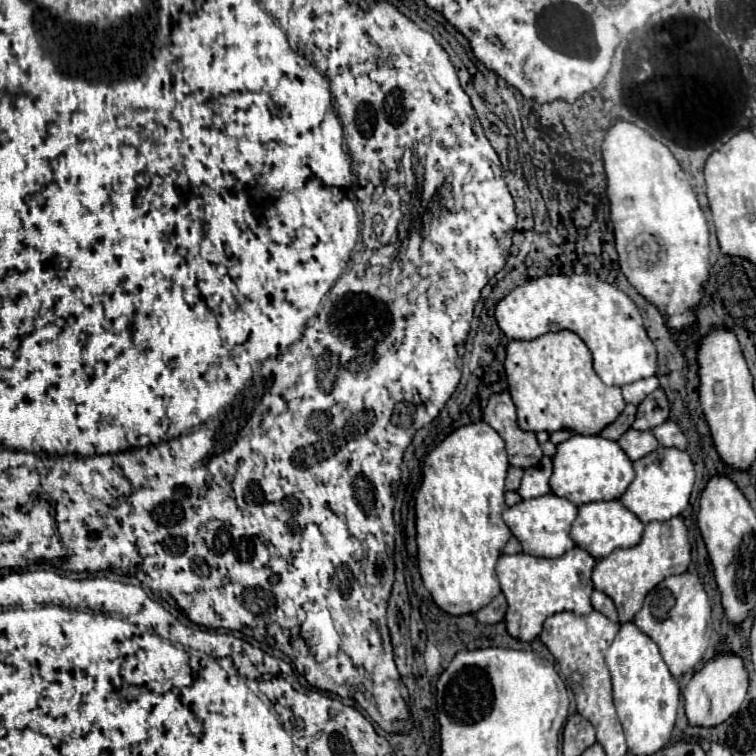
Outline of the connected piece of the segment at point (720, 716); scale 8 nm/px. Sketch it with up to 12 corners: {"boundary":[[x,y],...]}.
{"boundary":[[715,656],[683,690],[691,726],[723,724],[743,704],[739,656]]}

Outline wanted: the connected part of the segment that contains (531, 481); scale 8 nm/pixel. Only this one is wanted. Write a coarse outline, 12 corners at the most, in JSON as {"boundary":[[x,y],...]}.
{"boundary":[[551,458],[525,470],[521,498],[549,494]]}

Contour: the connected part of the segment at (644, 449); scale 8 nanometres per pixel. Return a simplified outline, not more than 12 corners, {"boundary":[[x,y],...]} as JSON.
{"boundary":[[629,430],[617,440],[633,462],[659,448],[651,430]]}

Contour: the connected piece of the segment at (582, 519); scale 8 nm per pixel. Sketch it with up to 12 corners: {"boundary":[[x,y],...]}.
{"boundary":[[619,500],[579,508],[571,536],[599,560],[637,546],[643,522]]}

